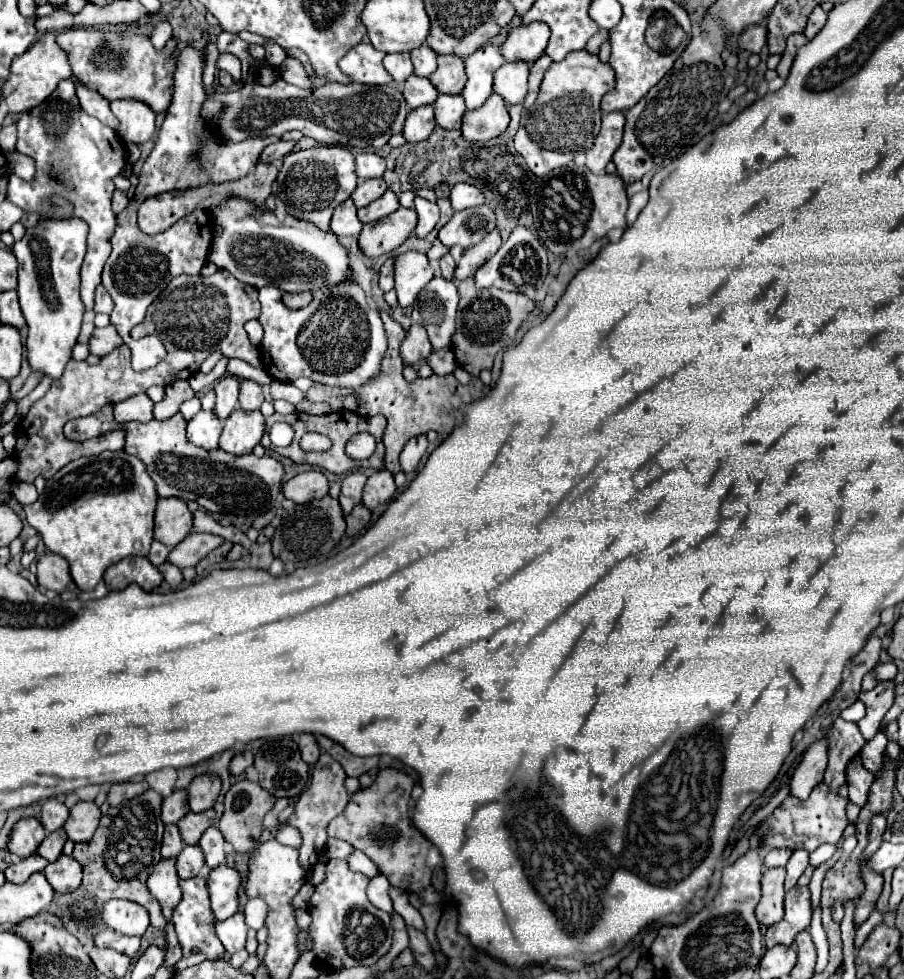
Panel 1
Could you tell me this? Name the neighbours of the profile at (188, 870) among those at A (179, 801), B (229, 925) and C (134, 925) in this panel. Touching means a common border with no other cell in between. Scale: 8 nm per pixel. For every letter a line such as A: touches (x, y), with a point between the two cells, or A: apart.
A: apart
B: apart
C: apart

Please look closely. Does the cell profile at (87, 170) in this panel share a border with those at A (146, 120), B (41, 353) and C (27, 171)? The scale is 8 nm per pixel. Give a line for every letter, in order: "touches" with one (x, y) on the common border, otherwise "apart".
A: touches (120, 137)
B: touches (83, 259)
C: touches (34, 163)

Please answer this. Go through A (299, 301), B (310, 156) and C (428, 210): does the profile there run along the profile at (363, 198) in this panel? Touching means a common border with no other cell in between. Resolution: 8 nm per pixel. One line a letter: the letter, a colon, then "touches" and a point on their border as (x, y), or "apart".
A: apart
B: touches (354, 188)
C: apart

